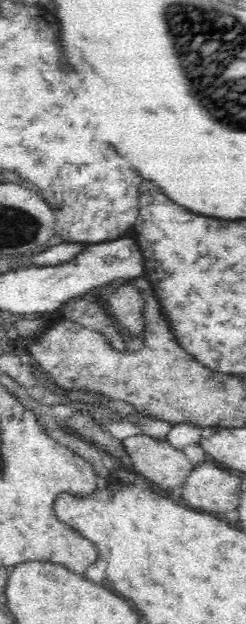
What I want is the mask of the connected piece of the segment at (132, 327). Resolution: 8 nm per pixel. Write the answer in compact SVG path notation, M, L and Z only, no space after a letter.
M126 282L111 293L107 301L113 317L119 321L119 325L125 327L127 333L131 333L134 337L145 333L145 299L138 287Z

